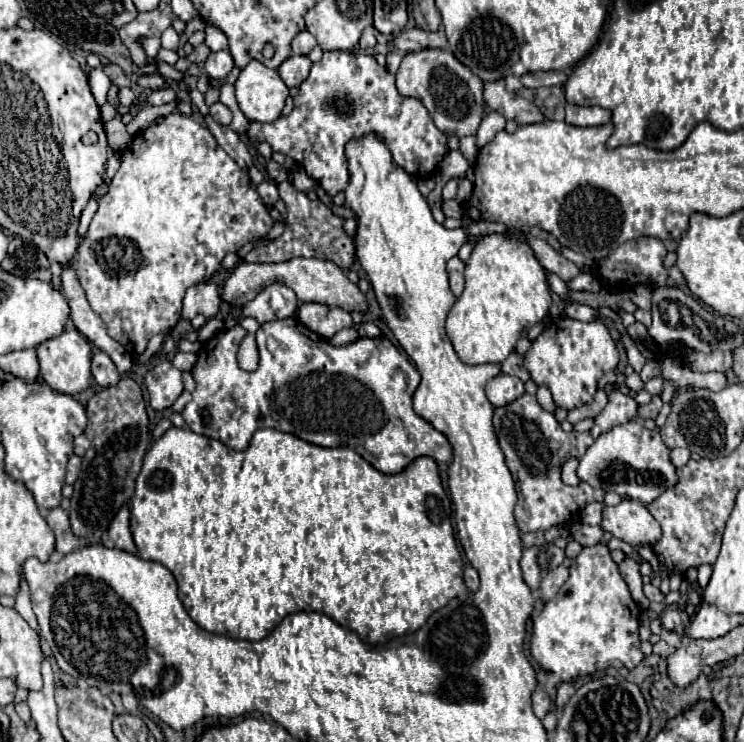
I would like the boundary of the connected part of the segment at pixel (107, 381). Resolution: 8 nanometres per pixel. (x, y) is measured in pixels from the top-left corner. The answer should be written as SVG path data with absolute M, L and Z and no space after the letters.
M94 351L92 355L92 375L98 385L108 387L120 381L120 375L112 363L112 359L104 351Z

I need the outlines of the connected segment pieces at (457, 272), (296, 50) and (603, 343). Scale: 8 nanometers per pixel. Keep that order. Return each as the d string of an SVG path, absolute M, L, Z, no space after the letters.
M458 257L448 261L448 275L450 275L450 289L454 297L460 297L464 291L464 263Z
M300 31L292 41L292 55L308 55L314 47L316 47L314 35L310 35L308 31Z
M560 319L556 323L552 323L550 327L546 327L542 331L542 335L538 339L532 341L528 353L524 355L524 367L526 371L530 373L530 379L540 387L548 387L550 393L552 393L552 399L556 403L556 407L560 409L566 409L566 411L572 411L572 409L578 409L586 403L590 403L594 399L594 393L598 389L598 381L604 373L608 371L614 371L620 363L620 353L618 353L618 347L616 347L616 341L610 333L610 329L606 327L606 323L602 319L594 319L594 321L576 321L576 319Z

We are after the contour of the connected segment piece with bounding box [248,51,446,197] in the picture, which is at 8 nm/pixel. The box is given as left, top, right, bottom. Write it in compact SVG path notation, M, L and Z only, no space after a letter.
M330 51L312 65L308 79L300 85L300 93L294 99L294 111L288 117L278 117L274 123L250 123L248 137L256 141L266 141L274 151L280 151L300 163L306 173L318 181L318 185L334 197L348 185L348 165L344 155L344 145L352 137L362 137L366 133L378 133L392 151L394 163L406 169L414 177L424 177L434 173L436 165L446 155L446 135L438 131L426 111L426 107L412 97L402 97L394 85L394 75L380 67L372 55L358 55L350 51Z

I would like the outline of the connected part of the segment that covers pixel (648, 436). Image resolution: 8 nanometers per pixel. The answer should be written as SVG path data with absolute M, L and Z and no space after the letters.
M628 421L602 433L594 445L586 449L578 465L578 479L604 491L616 491L620 497L654 501L668 485L676 483L676 469L670 463L670 449L662 443L660 433L648 431L640 421Z

